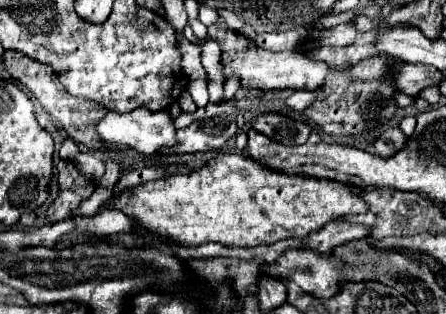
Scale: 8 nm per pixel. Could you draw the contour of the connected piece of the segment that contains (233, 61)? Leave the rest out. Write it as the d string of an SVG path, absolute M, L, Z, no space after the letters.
M208 27L208 35L214 35L222 43L222 63L226 63L226 75L238 73L242 77L242 89L292 89L292 91L316 91L326 83L326 75L334 73L322 59L312 59L304 51L264 51L256 47L254 41L246 39L236 31L222 31L218 27Z

